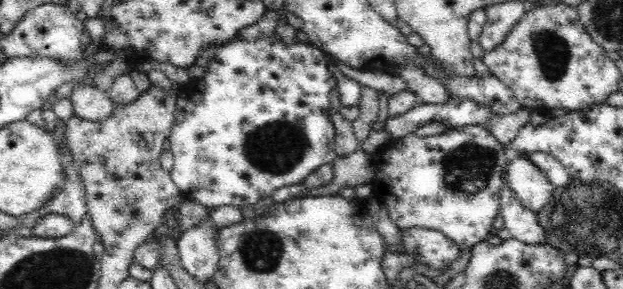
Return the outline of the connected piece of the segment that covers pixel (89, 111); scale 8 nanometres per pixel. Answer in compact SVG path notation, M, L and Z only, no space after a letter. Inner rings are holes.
M75 85L68 101L71 102L74 114L78 118L93 121L104 120L113 107L113 101L107 93L88 85Z

